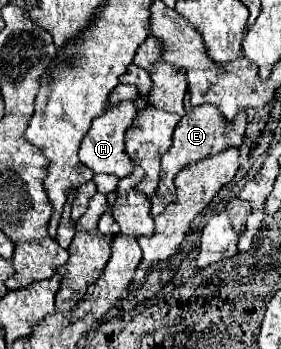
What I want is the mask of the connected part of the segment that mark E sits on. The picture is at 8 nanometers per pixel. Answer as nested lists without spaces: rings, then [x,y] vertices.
[[[186,91],[184,97],[184,109],[186,115],[178,121],[176,131],[174,131],[174,143],[172,147],[162,155],[162,167],[160,167],[160,181],[158,181],[158,189],[156,193],[152,193],[150,203],[152,203],[152,217],[160,215],[164,211],[164,207],[176,199],[176,187],[174,187],[174,177],[176,173],[196,161],[206,159],[212,153],[220,153],[228,147],[240,147],[242,145],[242,137],[244,137],[244,127],[246,127],[246,111],[238,113],[238,117],[234,117],[234,121],[226,121],[226,117],[222,117],[222,113],[218,113],[218,109],[214,109],[214,105],[200,105],[194,107],[190,105],[190,95]]]

